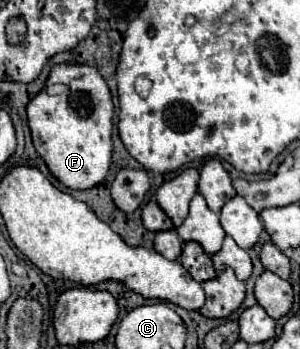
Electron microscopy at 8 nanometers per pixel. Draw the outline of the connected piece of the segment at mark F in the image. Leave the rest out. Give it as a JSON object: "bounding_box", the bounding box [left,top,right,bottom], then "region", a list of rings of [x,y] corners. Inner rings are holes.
{"bounding_box":[27,63,113,189],"region":[[[75,63],[55,65],[45,89],[29,101],[27,117],[37,153],[65,187],[89,189],[105,181],[113,151],[113,101],[105,79],[95,67]],[[51,85],[65,85],[65,89],[63,93],[53,95],[49,93]]]}

